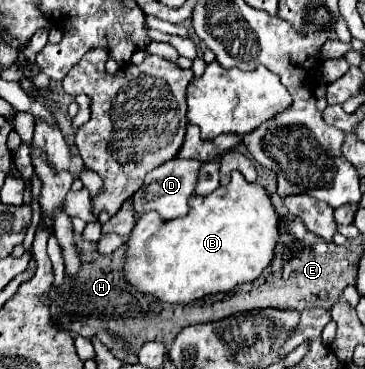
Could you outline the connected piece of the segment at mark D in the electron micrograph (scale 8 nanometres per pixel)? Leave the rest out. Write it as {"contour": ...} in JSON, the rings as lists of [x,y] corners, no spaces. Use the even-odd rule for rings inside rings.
{"contour":[[[174,159],[168,161],[154,171],[150,171],[142,183],[142,187],[134,193],[134,209],[142,215],[148,211],[158,211],[162,219],[174,219],[174,217],[184,217],[188,215],[188,199],[194,195],[196,189],[196,179],[200,175],[202,163],[196,159]]]}

